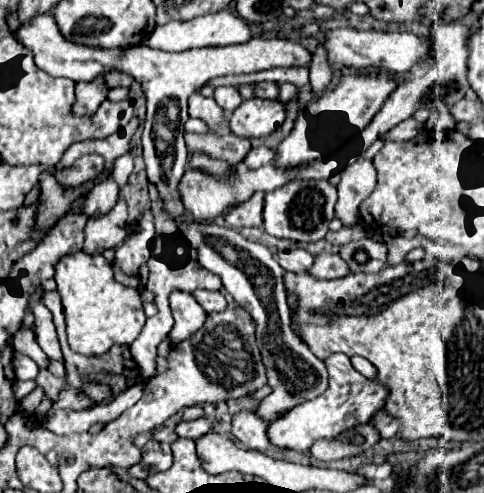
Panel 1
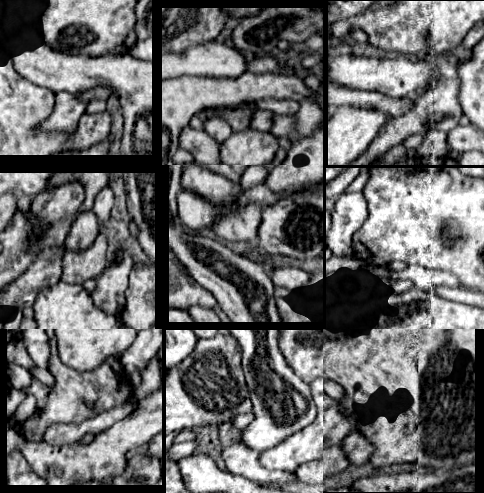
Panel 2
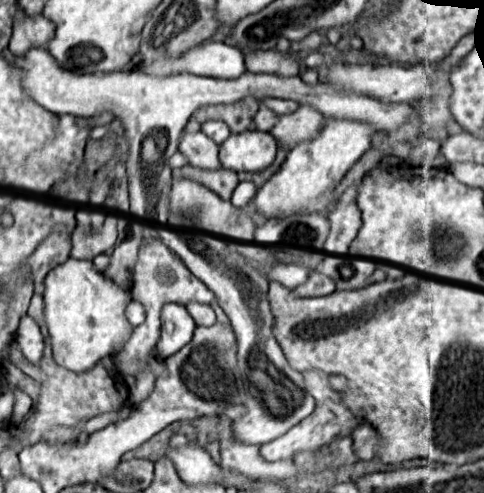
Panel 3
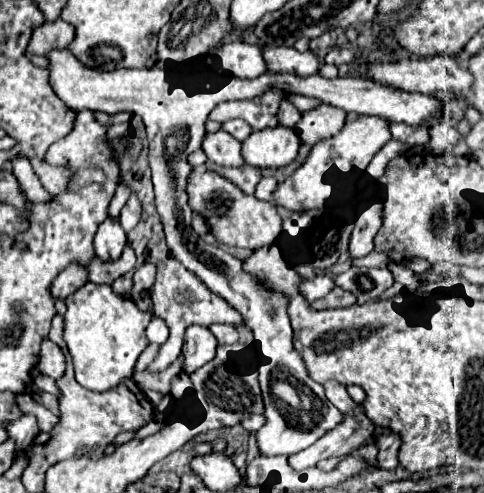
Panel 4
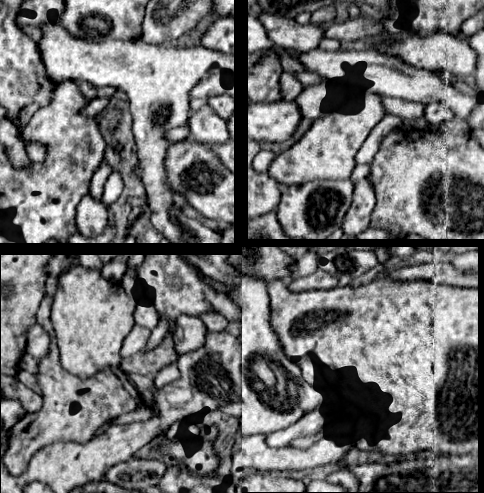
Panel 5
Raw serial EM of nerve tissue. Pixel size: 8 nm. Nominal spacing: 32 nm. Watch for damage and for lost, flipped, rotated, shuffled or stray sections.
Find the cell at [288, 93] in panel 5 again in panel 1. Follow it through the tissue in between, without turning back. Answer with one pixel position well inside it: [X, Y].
[268, 91]

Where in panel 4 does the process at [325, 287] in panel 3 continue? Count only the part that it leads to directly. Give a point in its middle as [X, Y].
[338, 298]

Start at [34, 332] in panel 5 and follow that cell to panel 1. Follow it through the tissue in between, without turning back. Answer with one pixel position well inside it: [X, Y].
[45, 333]

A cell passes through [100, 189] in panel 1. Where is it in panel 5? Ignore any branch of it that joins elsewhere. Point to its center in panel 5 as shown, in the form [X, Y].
[93, 218]

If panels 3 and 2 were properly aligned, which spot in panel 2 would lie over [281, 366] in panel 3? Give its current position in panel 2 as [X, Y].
[283, 375]

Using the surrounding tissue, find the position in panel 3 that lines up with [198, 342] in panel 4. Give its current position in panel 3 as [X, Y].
[176, 323]

